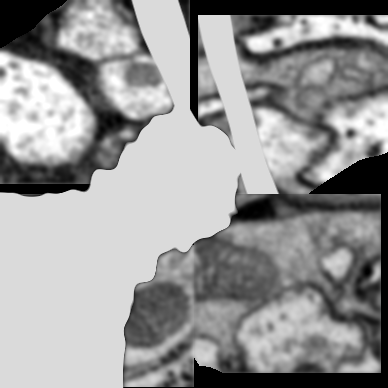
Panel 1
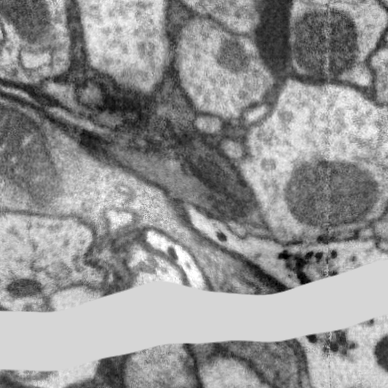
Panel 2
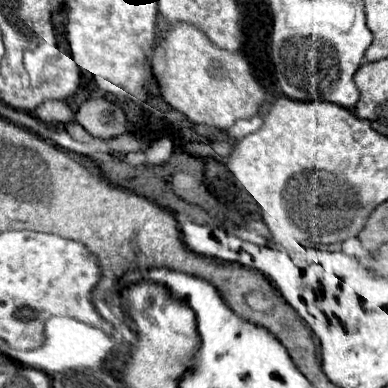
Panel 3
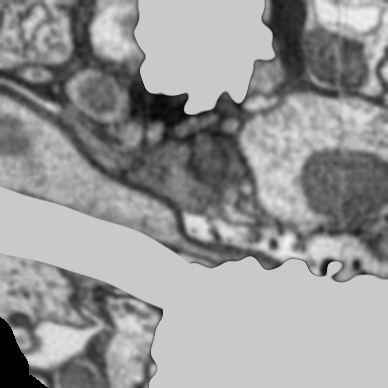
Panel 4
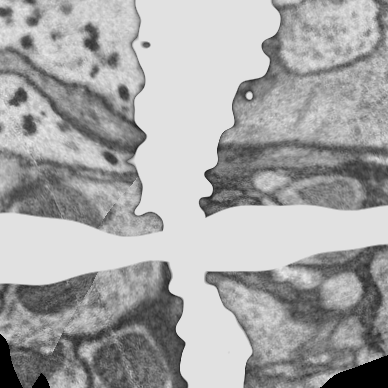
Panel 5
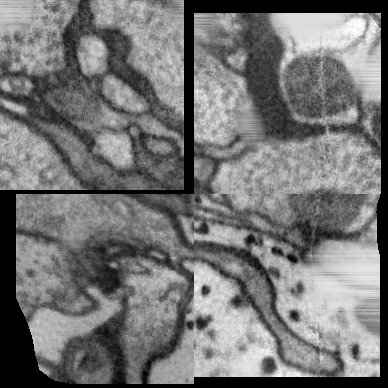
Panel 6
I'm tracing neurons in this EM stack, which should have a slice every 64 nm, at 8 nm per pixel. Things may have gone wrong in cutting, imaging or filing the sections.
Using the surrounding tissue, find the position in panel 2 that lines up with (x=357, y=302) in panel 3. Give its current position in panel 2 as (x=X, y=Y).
(x=344, y=263)

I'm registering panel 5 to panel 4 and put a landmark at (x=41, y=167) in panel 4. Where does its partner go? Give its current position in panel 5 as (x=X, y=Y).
(x=338, y=103)

